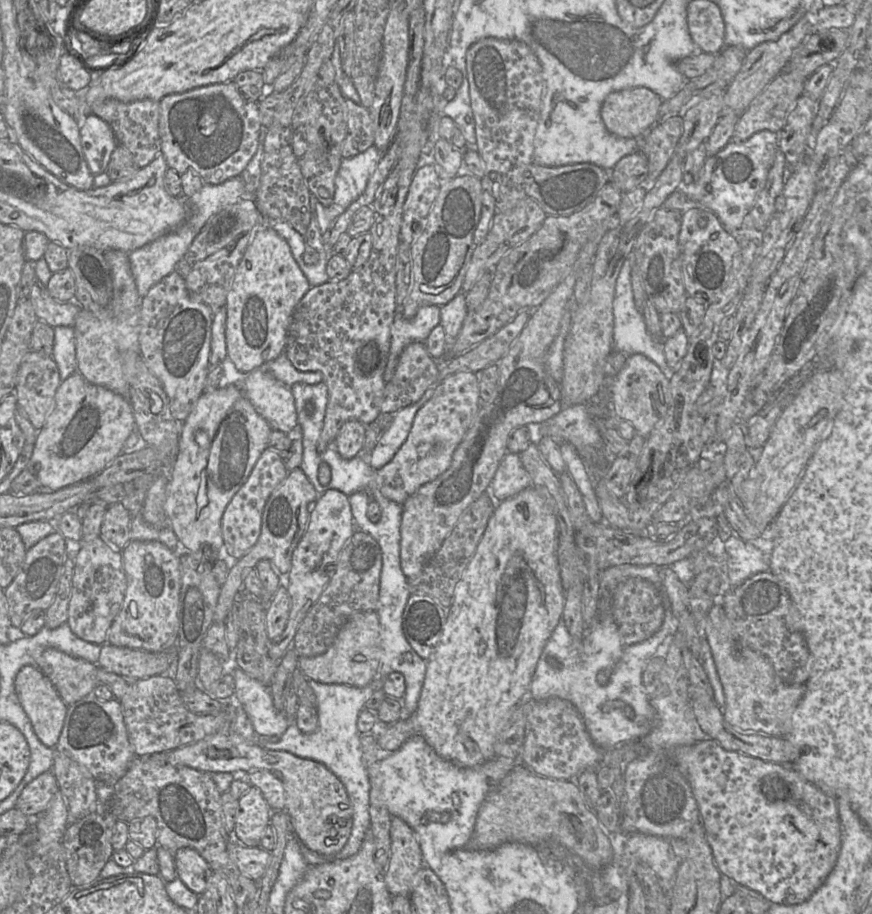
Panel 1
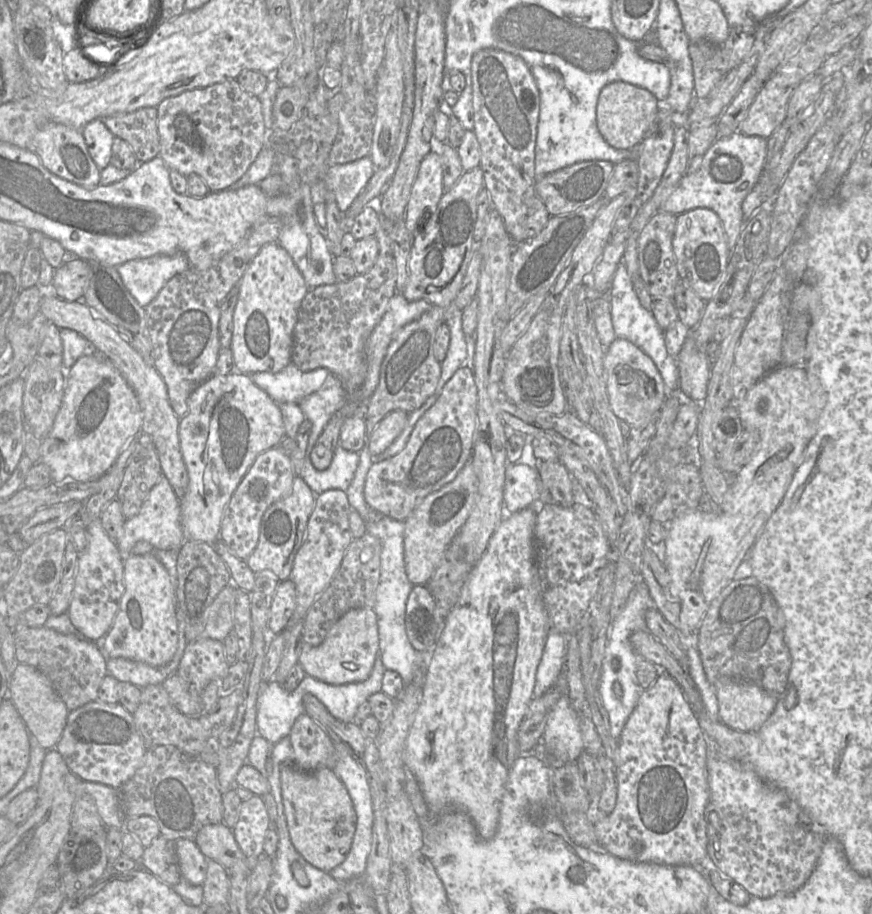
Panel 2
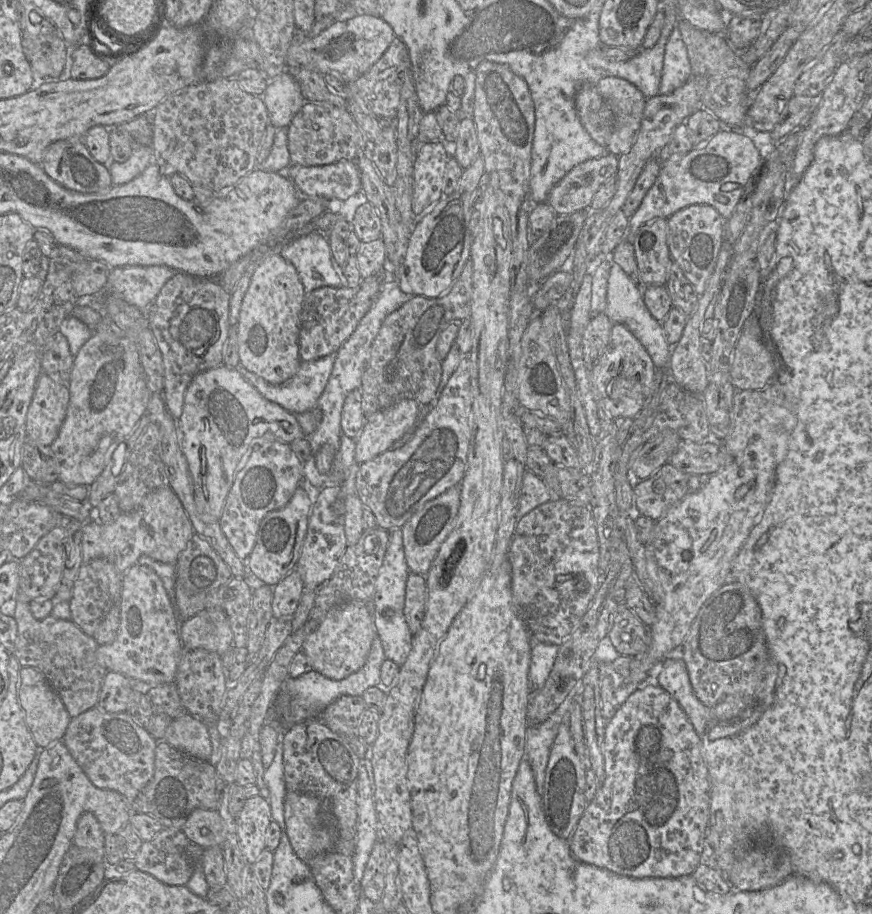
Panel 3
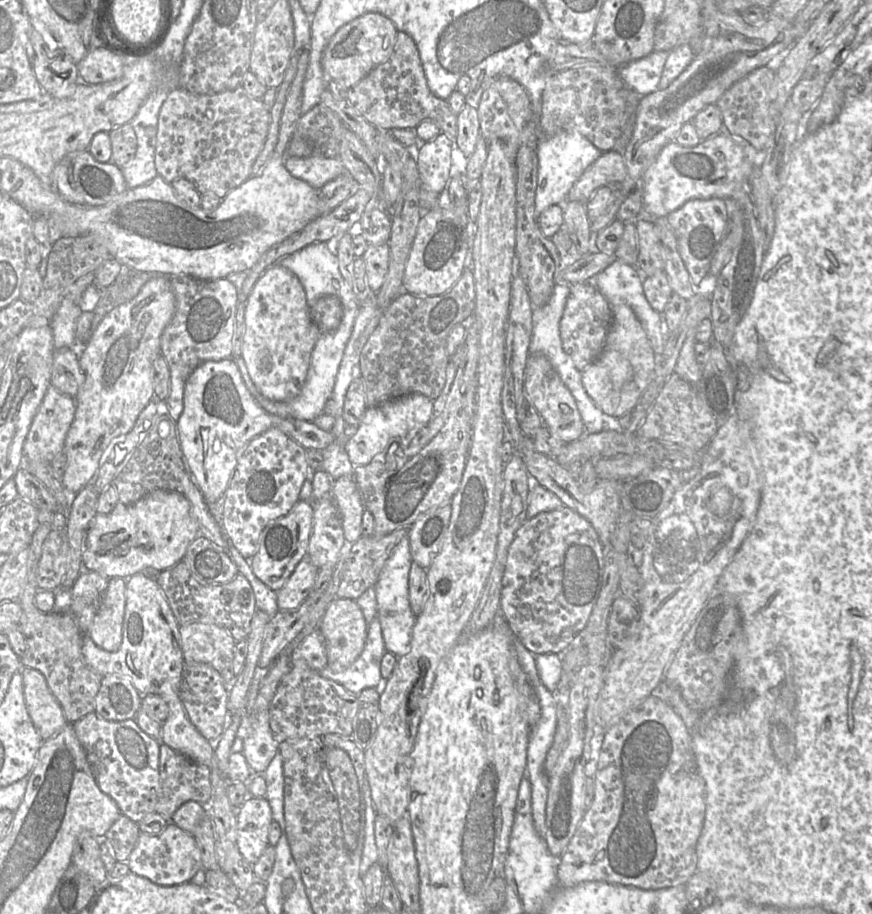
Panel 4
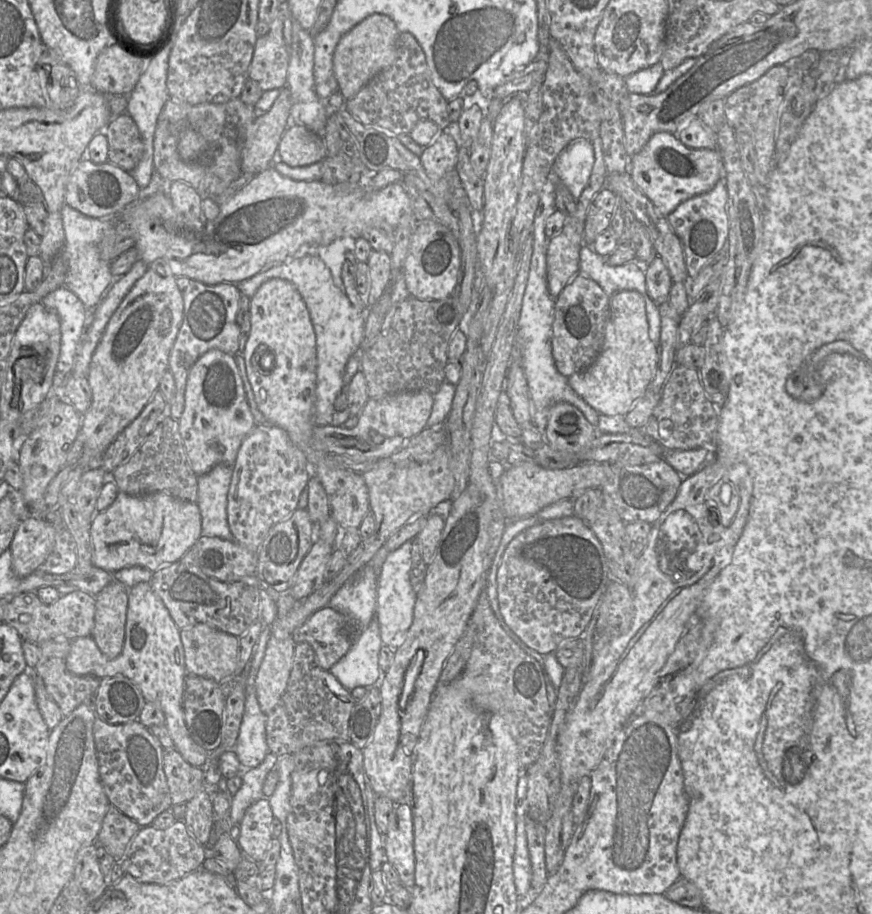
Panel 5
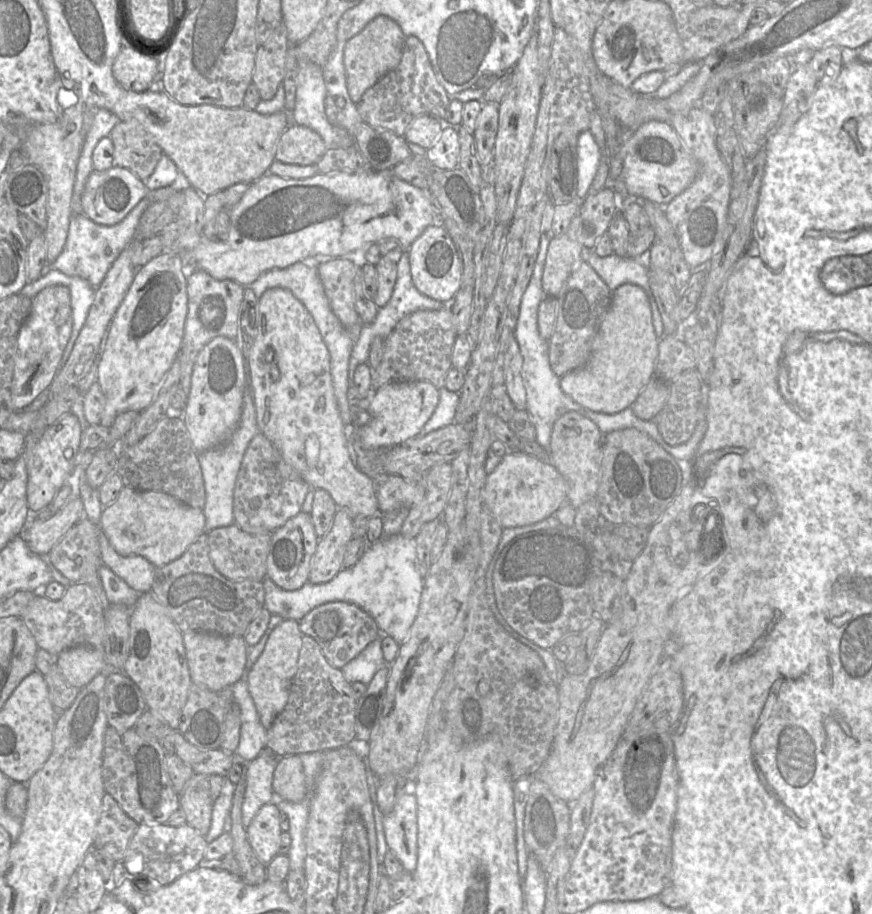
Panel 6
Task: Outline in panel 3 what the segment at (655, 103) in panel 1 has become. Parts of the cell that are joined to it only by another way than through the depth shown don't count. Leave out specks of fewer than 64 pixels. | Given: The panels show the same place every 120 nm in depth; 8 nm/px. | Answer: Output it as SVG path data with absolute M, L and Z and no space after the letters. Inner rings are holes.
M618 77L602 78L597 89L614 114L614 129L607 149L621 156L630 150L636 139L647 98L632 83Z

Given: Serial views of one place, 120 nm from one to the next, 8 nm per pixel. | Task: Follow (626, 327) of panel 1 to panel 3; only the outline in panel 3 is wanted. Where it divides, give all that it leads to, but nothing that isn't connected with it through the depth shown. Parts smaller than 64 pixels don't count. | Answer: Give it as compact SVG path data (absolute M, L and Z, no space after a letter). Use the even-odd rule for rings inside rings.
M612 263L607 283L607 308L605 312L613 323L621 323L636 336L649 353L658 370L668 370L671 347L665 339L661 322L649 312L643 299L643 287L633 281L616 263Z

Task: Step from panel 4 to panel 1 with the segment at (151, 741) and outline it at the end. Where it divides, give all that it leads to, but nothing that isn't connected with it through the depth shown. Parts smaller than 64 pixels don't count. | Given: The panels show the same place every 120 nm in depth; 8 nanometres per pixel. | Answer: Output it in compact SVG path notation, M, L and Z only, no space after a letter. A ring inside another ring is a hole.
M89 694L69 705L55 751L66 754L84 766L99 784L113 784L122 778L136 755L128 737L120 702L116 698L103 701Z

